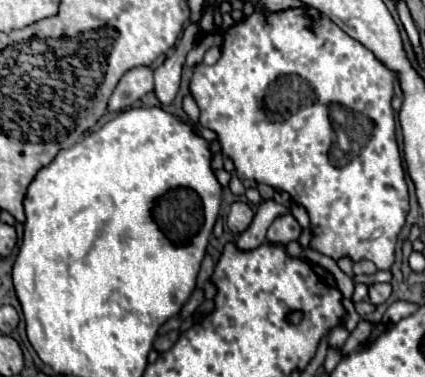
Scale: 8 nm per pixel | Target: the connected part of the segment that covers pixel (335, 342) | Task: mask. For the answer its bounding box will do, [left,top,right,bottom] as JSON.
[329,326,349,348]

